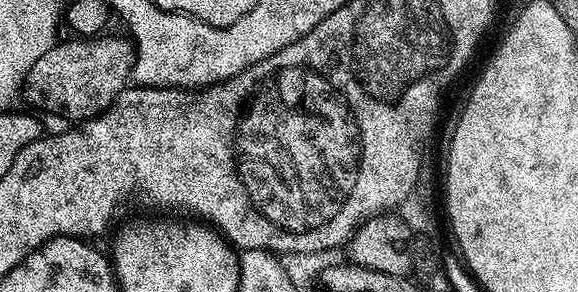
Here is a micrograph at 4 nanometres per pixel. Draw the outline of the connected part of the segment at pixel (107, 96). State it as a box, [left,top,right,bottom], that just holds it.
[22,35,135,121]

